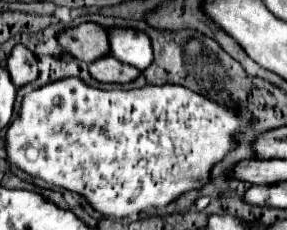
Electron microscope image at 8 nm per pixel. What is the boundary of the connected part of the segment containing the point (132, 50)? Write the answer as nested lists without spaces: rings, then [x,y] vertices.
[[[109,30],[111,40],[111,54],[119,58],[121,62],[127,62],[139,70],[145,70],[153,62],[153,50],[151,42],[145,32],[137,30]]]

